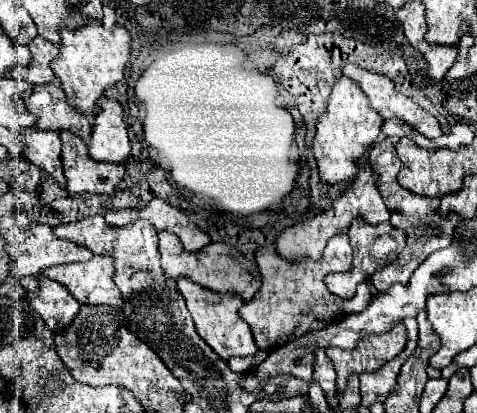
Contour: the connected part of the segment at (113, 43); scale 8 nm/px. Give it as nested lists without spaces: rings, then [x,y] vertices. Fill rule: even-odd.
[[[89,18],[85,26],[67,30],[61,28],[61,46],[59,46],[59,58],[51,62],[51,70],[61,82],[61,88],[73,108],[77,108],[84,115],[96,116],[99,107],[96,101],[103,94],[107,86],[117,84],[123,80],[125,64],[129,60],[129,42],[131,36],[123,26],[113,26],[111,30],[105,30],[99,20]]]

